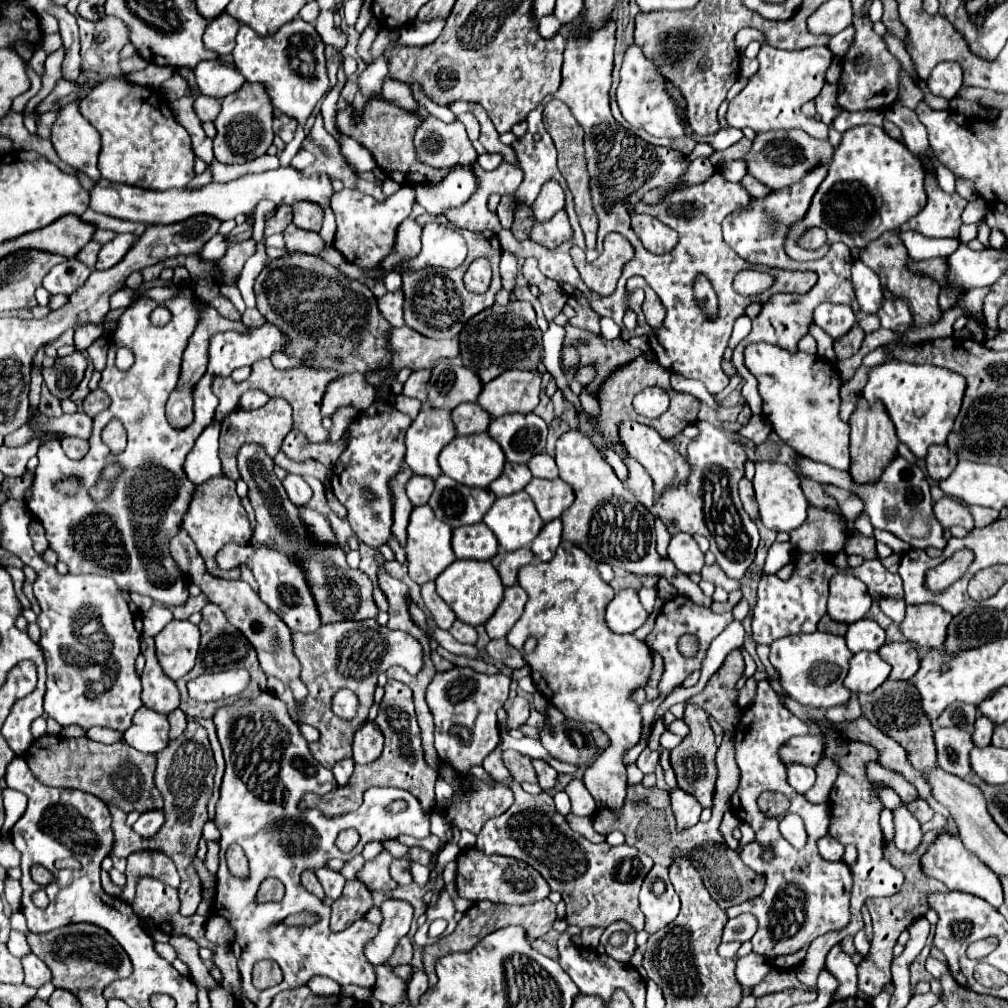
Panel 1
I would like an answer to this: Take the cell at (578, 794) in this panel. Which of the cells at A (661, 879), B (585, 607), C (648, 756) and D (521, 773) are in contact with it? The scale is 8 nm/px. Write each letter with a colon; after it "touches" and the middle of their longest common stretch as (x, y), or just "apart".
A: apart
B: touches (589, 792)
C: apart
D: apart

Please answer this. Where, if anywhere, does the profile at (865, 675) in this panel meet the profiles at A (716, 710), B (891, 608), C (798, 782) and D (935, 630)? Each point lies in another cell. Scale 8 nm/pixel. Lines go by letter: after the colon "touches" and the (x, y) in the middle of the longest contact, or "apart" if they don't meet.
A: apart
B: apart
C: apart
D: apart

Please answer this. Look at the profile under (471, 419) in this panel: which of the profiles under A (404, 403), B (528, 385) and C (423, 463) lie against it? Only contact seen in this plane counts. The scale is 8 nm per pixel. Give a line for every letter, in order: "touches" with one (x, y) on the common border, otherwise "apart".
A: apart
B: touches (484, 409)
C: touches (453, 423)

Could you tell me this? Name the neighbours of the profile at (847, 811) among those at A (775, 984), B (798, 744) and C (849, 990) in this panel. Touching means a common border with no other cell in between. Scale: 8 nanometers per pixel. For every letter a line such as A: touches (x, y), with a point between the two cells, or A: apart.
A: touches (801, 981)
B: touches (824, 744)
C: touches (828, 952)

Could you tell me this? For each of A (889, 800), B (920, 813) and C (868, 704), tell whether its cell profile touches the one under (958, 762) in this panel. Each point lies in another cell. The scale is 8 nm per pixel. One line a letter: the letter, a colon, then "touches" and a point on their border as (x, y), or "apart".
A: apart
B: apart
C: touches (935, 746)

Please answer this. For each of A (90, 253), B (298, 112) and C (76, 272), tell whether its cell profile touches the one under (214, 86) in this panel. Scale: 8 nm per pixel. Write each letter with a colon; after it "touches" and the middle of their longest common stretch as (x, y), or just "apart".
A: apart
B: touches (239, 71)
C: apart

